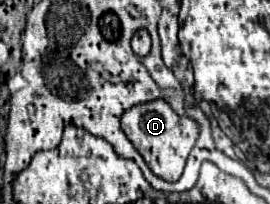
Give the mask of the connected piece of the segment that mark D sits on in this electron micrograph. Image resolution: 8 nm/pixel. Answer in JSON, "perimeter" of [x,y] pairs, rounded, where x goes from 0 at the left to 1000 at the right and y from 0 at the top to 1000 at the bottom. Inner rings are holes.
{"perimeter":[[[607,485],[519,505],[519,515],[496,515],[474,544],[459,544],[452,632],[474,662],[474,681],[496,701],[496,721],[519,740],[519,760],[533,770],[533,789],[548,799],[563,848],[600,868],[607,887],[667,877],[696,750],[733,681],[733,603],[689,564],[681,574],[652,564]]]}

